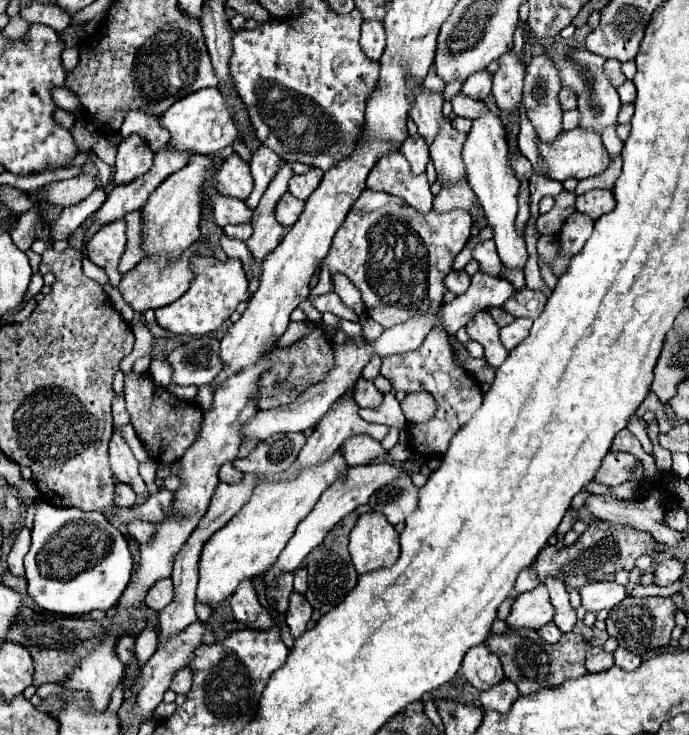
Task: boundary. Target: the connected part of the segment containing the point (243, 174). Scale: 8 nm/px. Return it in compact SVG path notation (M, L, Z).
M237 153L227 157L215 175L215 189L223 195L231 195L245 201L253 189L249 163L243 161Z

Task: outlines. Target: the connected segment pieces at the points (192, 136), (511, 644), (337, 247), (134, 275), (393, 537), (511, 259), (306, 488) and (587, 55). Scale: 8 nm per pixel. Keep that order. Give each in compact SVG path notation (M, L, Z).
M215 87L199 89L179 99L175 105L171 105L171 109L167 109L167 113L163 113L161 125L171 131L171 145L183 151L199 151L201 155L213 155L215 151L231 145L237 139L233 117Z
M507 627L507 631L501 635L491 633L487 637L485 645L499 657L499 661L503 663L505 677L517 685L521 695L535 693L543 687L555 687L567 679L575 679L575 677L581 677L587 673L587 669L585 669L587 641L583 639L583 635L577 635L573 631L565 633L559 643L551 645L551 643L543 641L535 629L527 629L527 627L509 629Z
M365 189L351 207L327 257L321 261L331 275L343 273L361 291L371 319L383 327L403 323L443 303L443 277L471 237L473 219L465 209L449 213L417 213L403 199Z
M191 245L187 253L183 253L179 261L175 261L175 265L167 265L167 261L141 261L135 269L125 273L119 283L125 303L129 303L133 311L143 313L147 309L159 309L177 301L189 289L189 283L193 279L193 273L189 269L189 259L193 255L195 255L195 245Z
M381 513L359 515L349 537L349 553L359 575L391 567L399 557L399 533Z
M485 109L471 125L471 131L467 133L467 139L463 143L463 163L467 169L467 181L471 189L475 191L485 217L489 225L495 231L495 245L497 253L507 267L523 269L527 261L527 249L523 237L515 231L515 217L517 217L517 193L519 193L519 181L515 179L511 167L509 167L509 147L505 139L505 129L497 115L493 115L489 109Z
M337 451L329 457L329 461L299 469L299 473L289 481L259 481L251 499L241 507L241 511L203 547L199 561L197 601L217 607L223 599L231 597L243 579L263 575L277 561L279 553L295 533L295 527L315 507L321 493L339 481L347 469L349 465L343 453Z
M555 41L553 47L547 47L547 55L559 67L563 85L569 89L575 89L575 93L579 97L577 109L581 113L581 127L589 127L589 129L595 129L597 133L601 133L605 127L615 125L621 103L619 103L617 89L611 87L611 83L605 79L605 73L603 73L605 59L587 49L569 47L565 41Z

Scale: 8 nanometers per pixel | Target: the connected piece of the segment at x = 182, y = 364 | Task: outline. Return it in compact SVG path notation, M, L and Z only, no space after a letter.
M205 335L179 345L169 353L173 365L173 383L177 385L213 385L215 377L223 369L219 339Z

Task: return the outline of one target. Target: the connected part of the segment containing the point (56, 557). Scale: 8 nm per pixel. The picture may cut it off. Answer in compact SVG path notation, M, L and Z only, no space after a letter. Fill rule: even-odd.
M45 501L41 505L39 511L35 509L33 543L25 555L29 597L41 609L61 615L83 615L93 609L109 611L119 601L133 571L133 555L125 535L107 523L101 513L55 507Z

